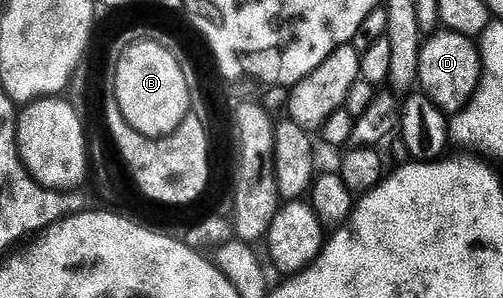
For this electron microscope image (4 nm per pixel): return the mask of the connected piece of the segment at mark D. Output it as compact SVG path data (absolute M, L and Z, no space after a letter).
M440 30L422 43L416 70L417 87L448 114L459 112L476 91L480 80L480 56L477 45L457 32Z

